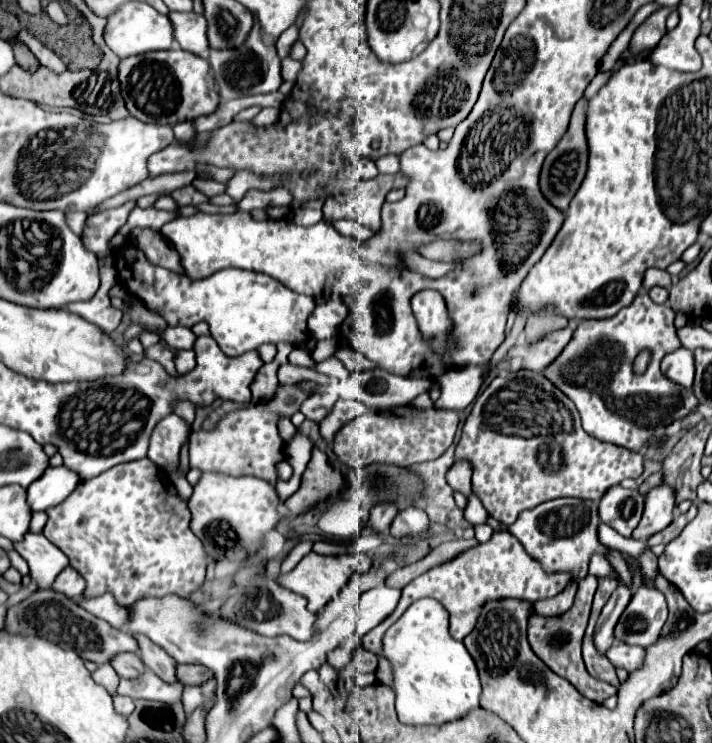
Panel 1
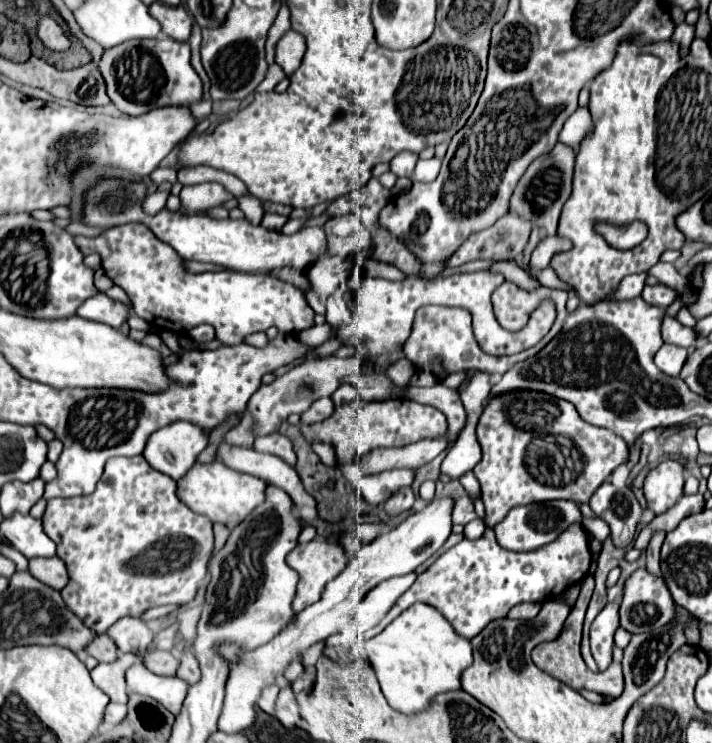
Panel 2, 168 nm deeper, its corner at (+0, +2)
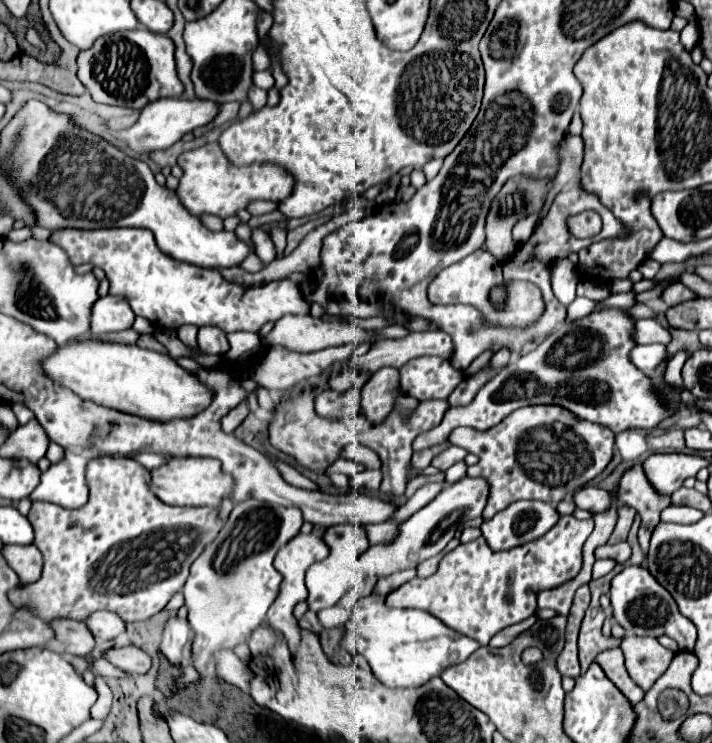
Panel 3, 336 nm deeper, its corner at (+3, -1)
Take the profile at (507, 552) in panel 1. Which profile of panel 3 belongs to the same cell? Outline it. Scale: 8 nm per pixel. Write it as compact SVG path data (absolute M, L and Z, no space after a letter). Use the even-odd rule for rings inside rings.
M561 516L561 520L539 540L517 546L507 552L491 552L485 538L469 544L459 544L447 552L437 572L429 578L413 578L409 584L393 590L385 598L387 608L423 608L441 618L449 628L489 644L489 640L511 624L517 624L537 612L537 594L573 580L581 566L581 548L593 532L593 522L577 520L575 516Z

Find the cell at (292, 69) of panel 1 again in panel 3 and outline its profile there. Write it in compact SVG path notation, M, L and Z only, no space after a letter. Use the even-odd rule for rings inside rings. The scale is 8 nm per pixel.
M265 70L265 72L255 72L255 74L253 74L253 84L255 84L255 86L259 86L259 88L263 88L263 90L273 88L275 80L273 80L273 76L271 76L271 70Z

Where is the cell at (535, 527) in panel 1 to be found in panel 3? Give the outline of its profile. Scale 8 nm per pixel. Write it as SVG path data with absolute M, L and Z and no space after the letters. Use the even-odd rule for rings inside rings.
M521 500L521 502L513 502L503 512L497 512L491 520L485 520L481 524L481 532L483 532L483 538L487 540L491 550L511 550L515 546L523 546L531 540L537 540L537 538L545 536L559 522L559 518L561 516L559 516L557 508L549 502Z

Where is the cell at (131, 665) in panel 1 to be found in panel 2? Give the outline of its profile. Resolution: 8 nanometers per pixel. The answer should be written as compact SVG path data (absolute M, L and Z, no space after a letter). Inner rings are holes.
M100 633L100 637L96 637L96 641L92 641L92 645L88 645L88 649L84 649L84 651L104 663L110 663L118 657L118 649L106 633Z

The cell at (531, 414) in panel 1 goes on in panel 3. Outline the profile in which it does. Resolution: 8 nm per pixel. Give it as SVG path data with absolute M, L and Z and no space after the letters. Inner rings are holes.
M525 406L483 432L475 428L455 428L449 440L479 456L479 462L467 468L467 476L485 478L489 482L489 500L483 510L483 520L489 520L517 500L559 504L565 496L573 496L605 470L615 446L615 436L609 428L579 420L563 406Z

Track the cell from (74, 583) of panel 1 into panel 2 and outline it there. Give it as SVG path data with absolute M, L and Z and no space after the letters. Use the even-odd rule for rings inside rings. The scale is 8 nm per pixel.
M36 557L28 561L28 571L32 577L56 591L60 591L68 583L68 571L60 557Z

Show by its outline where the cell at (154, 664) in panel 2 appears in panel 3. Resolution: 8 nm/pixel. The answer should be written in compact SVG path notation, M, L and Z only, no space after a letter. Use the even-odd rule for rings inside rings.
M123 646L123 648L107 650L103 658L131 674L147 674L151 668L151 656L137 646Z

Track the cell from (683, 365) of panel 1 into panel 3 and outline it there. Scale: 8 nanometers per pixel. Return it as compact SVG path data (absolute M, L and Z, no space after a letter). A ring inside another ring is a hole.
M647 344L647 346L637 346L631 352L633 364L641 368L645 374L653 374L661 364L667 362L667 346L663 344Z

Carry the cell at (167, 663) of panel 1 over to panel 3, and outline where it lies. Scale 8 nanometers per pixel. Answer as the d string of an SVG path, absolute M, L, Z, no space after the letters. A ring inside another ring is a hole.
M95 612L85 624L93 632L95 640L115 640L127 630L125 620L115 612Z

